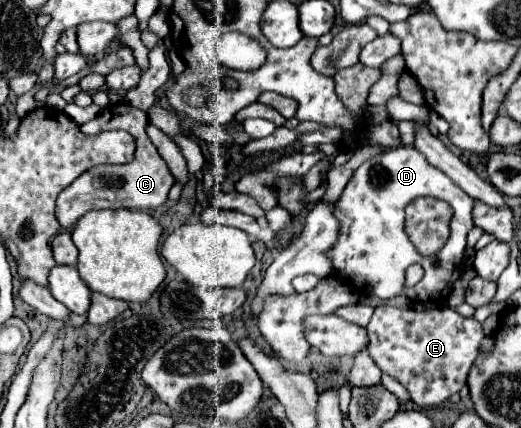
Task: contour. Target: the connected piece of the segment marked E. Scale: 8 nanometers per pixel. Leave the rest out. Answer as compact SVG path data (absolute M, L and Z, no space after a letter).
M380 306L374 310L374 316L368 324L368 352L374 364L394 380L398 380L410 394L410 400L420 408L434 408L446 402L452 394L460 392L466 386L470 366L478 356L480 342L484 338L482 324L474 318L464 318L456 310L442 306L432 310L402 310L392 306Z

